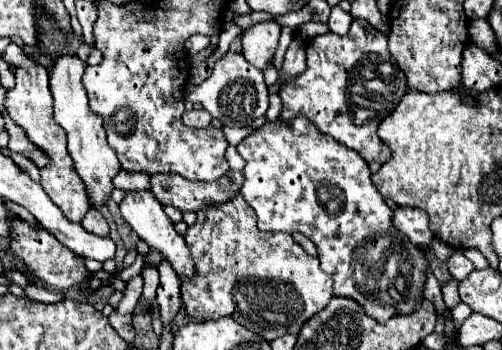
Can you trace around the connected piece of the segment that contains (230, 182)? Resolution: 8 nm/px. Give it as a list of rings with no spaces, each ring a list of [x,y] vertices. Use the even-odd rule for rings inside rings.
[[[229,170],[223,178],[213,182],[187,180],[179,174],[151,176],[151,192],[163,206],[175,206],[181,212],[199,212],[201,208],[225,204],[243,184],[243,174]]]

